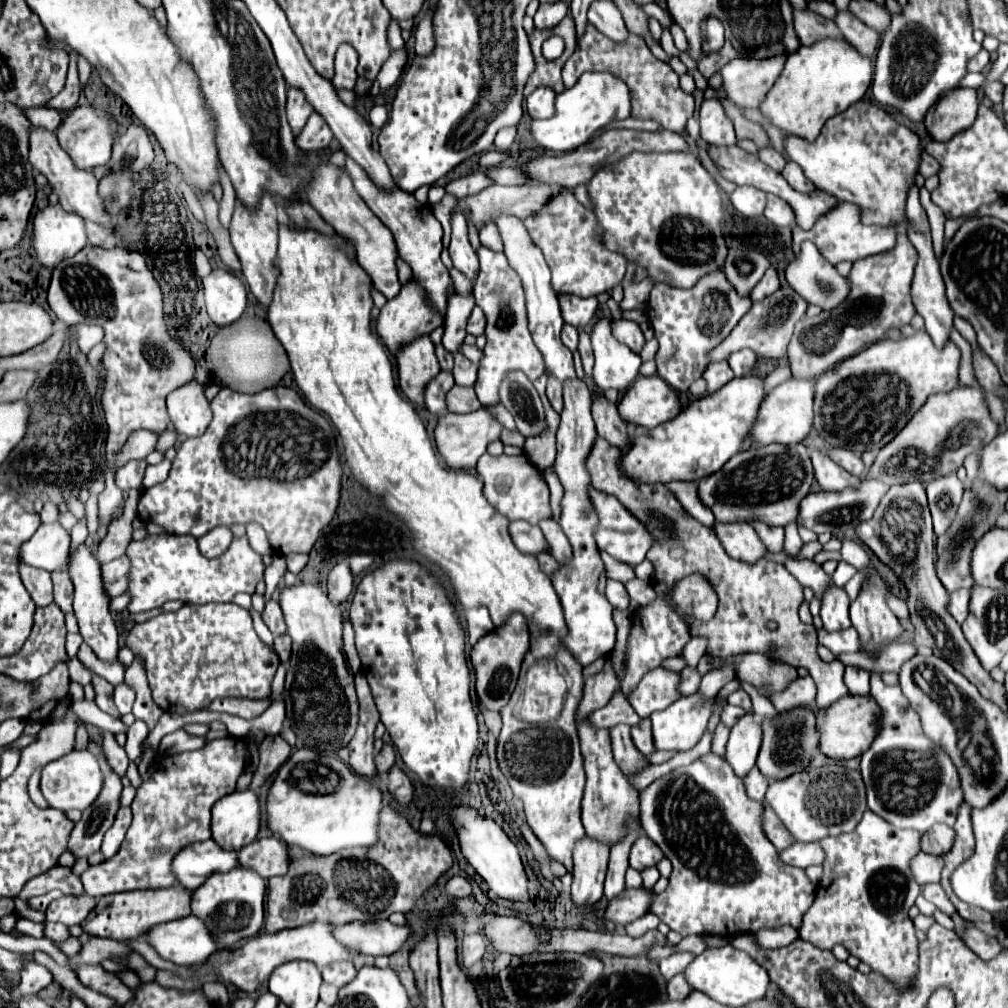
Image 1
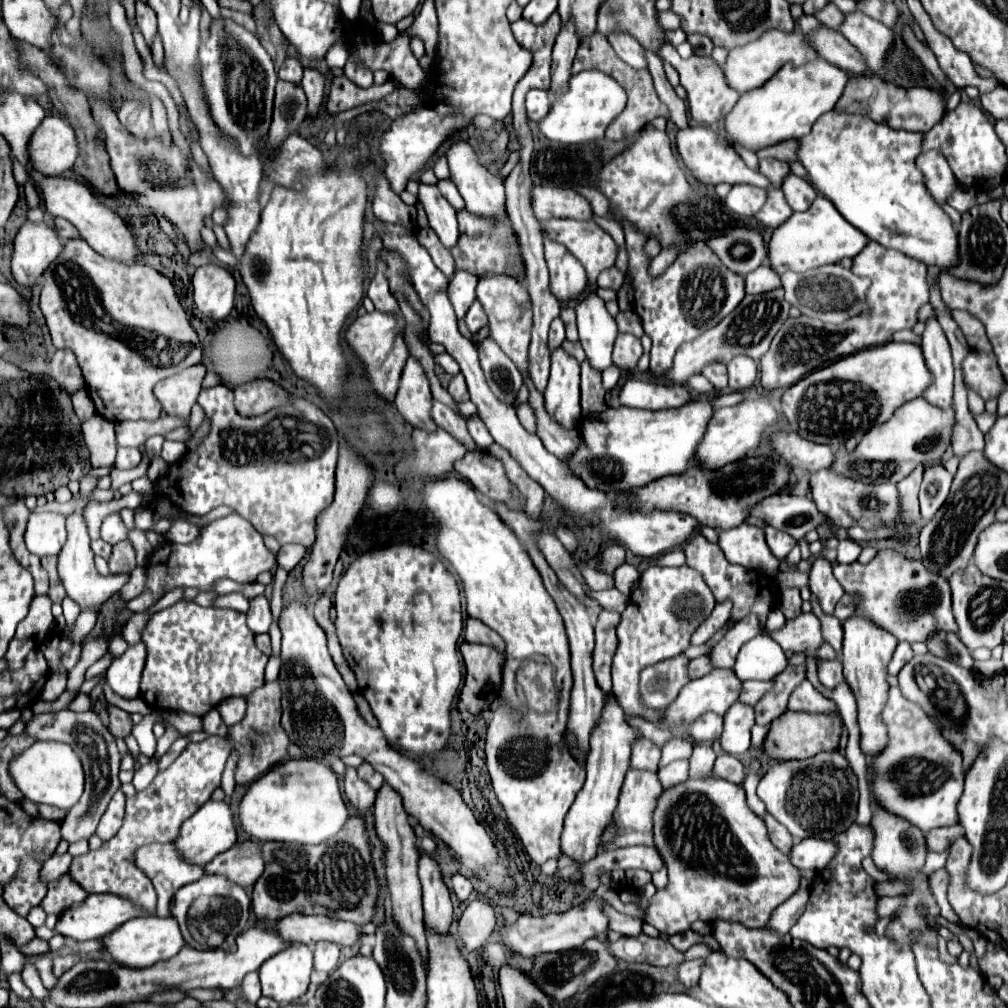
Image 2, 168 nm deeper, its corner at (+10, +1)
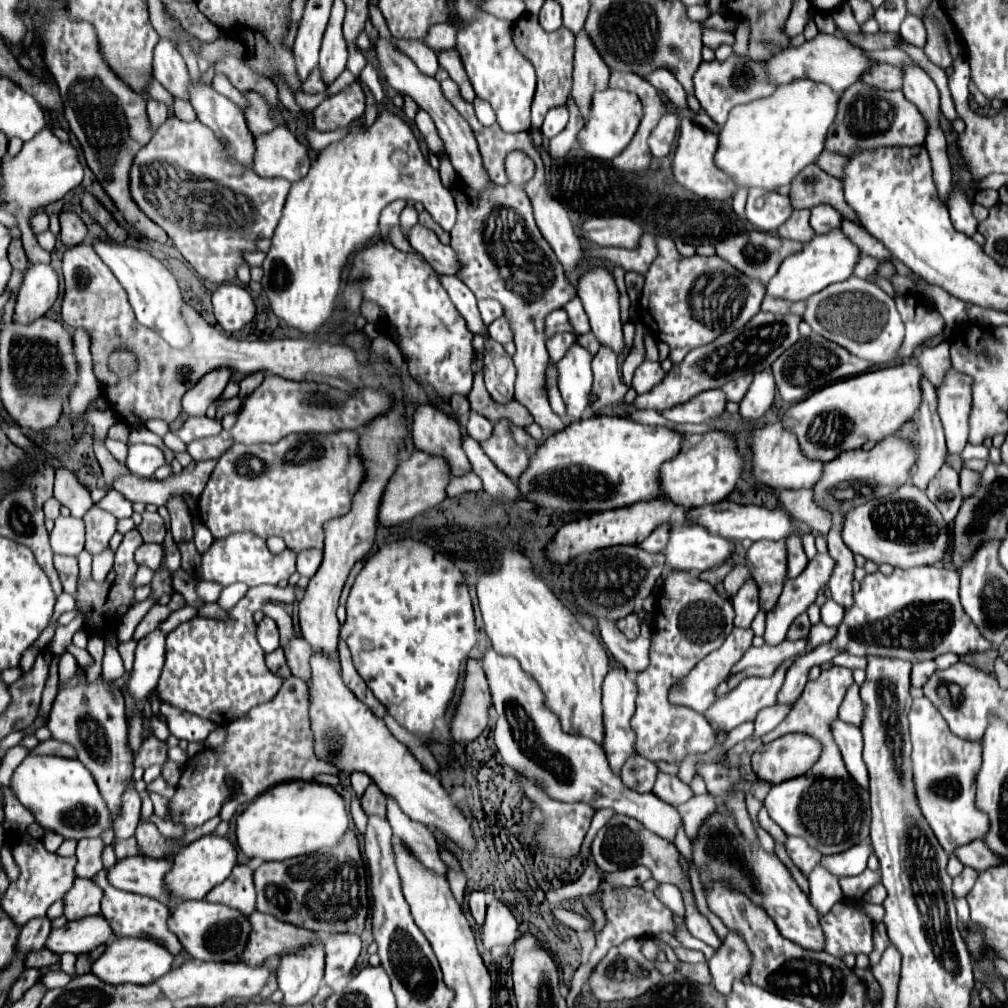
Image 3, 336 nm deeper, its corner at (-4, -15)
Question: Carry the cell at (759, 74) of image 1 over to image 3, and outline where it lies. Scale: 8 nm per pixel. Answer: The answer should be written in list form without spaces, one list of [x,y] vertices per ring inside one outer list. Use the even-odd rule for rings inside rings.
[[[818,34],[812,40],[806,40],[802,46],[786,48],[772,56],[766,62],[766,80],[770,84],[786,84],[788,80],[796,78],[808,78],[814,82],[828,84],[834,92],[844,92],[850,84],[854,84],[864,70],[868,70],[872,62],[864,56],[864,52],[856,46],[852,46],[842,34]]]

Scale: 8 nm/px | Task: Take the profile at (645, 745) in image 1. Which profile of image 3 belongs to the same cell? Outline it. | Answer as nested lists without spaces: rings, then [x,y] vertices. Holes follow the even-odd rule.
[[[658,772],[652,792],[660,800],[664,800],[664,802],[668,802],[672,806],[680,806],[682,802],[686,802],[686,800],[690,800],[694,796],[688,784],[684,784],[678,776],[672,776],[672,774],[666,774],[666,772]]]

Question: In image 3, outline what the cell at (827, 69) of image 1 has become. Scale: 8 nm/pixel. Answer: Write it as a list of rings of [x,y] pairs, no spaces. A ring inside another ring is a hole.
[[[792,80],[790,84],[778,86],[768,98],[754,100],[744,106],[736,106],[730,112],[728,122],[722,126],[718,140],[720,148],[714,156],[714,162],[720,170],[730,174],[736,184],[744,188],[764,188],[764,190],[776,190],[778,186],[790,184],[790,180],[808,164],[814,164],[820,152],[824,150],[826,132],[830,124],[834,122],[834,112],[838,112],[838,100],[840,94],[836,94],[826,84],[818,84],[812,80]]]

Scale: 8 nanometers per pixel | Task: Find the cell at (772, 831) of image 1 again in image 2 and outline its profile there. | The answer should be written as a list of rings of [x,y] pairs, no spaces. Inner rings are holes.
[[[770,814],[764,816],[764,822],[766,822],[766,828],[768,828],[770,842],[772,842],[782,854],[790,854],[790,850],[792,850],[792,846],[794,846],[792,834],[790,834],[780,822],[776,822]]]

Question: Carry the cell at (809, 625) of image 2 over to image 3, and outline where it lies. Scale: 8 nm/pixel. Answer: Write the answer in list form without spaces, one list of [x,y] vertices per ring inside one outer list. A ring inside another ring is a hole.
[[[800,638],[800,640],[784,640],[778,646],[764,644],[760,648],[754,648],[754,646],[748,648],[746,654],[730,670],[730,676],[722,684],[718,684],[716,694],[722,696],[730,692],[748,676],[772,676],[778,670],[778,664],[798,658],[800,654],[806,652],[806,646],[808,646],[808,640]]]

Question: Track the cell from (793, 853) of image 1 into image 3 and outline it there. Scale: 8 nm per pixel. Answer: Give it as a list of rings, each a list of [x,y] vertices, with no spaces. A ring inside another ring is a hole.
[[[858,844],[838,856],[824,856],[820,860],[820,864],[834,876],[842,878],[842,876],[858,876],[860,872],[864,872],[866,862],[870,856],[870,846]]]

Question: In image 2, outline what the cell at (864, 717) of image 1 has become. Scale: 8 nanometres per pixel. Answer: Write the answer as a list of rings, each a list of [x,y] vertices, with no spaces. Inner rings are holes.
[[[784,712],[772,720],[764,738],[764,754],[772,760],[800,760],[810,758],[816,752],[832,752],[838,748],[842,718],[838,714],[808,714],[808,712]]]

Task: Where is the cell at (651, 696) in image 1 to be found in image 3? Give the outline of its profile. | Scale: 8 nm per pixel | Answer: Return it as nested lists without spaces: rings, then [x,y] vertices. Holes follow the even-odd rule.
[[[734,628],[734,630],[730,632],[730,636],[726,638],[726,642],[724,642],[718,650],[710,652],[704,660],[700,660],[700,662],[696,664],[694,670],[690,670],[688,676],[684,676],[678,684],[674,684],[674,688],[670,688],[670,704],[694,708],[696,712],[706,712],[708,706],[710,706],[710,704],[714,702],[714,698],[716,698],[716,694],[714,694],[716,686],[718,686],[722,680],[726,680],[726,676],[730,674],[730,668],[734,666],[734,662],[738,662],[738,660],[742,658],[742,654],[752,646],[752,638],[754,638],[754,634],[752,634],[750,628],[748,628],[748,630]]]

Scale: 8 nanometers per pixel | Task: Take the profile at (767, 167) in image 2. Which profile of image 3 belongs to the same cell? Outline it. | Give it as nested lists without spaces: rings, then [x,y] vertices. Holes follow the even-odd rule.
[[[816,164],[806,166],[802,172],[798,172],[798,176],[794,176],[790,182],[788,198],[792,208],[814,208],[818,204],[830,204],[846,218],[858,222],[850,206],[844,202],[840,180],[828,176]]]

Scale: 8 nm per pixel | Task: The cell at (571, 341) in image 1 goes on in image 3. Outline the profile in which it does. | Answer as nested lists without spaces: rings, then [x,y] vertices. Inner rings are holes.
[[[562,332],[558,336],[552,336],[546,340],[546,348],[548,348],[548,354],[550,354],[550,360],[558,362],[562,360],[562,356],[570,350],[570,346],[576,344],[576,336],[572,332]]]

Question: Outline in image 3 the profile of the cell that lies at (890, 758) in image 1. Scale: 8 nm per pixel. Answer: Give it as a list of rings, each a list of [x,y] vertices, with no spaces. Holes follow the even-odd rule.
[[[916,698],[910,714],[910,738],[912,738],[912,768],[914,788],[922,816],[936,834],[940,846],[952,854],[958,846],[970,844],[976,838],[984,838],[988,832],[988,818],[974,806],[976,774],[982,764],[980,742],[968,742],[954,736],[940,716],[940,712],[926,698]]]

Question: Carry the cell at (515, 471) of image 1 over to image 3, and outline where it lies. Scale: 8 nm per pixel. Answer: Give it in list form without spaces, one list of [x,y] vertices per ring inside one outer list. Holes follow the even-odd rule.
[[[466,472],[464,476],[452,478],[446,492],[450,498],[456,498],[456,496],[466,494],[466,492],[482,492],[482,480],[474,472]]]

